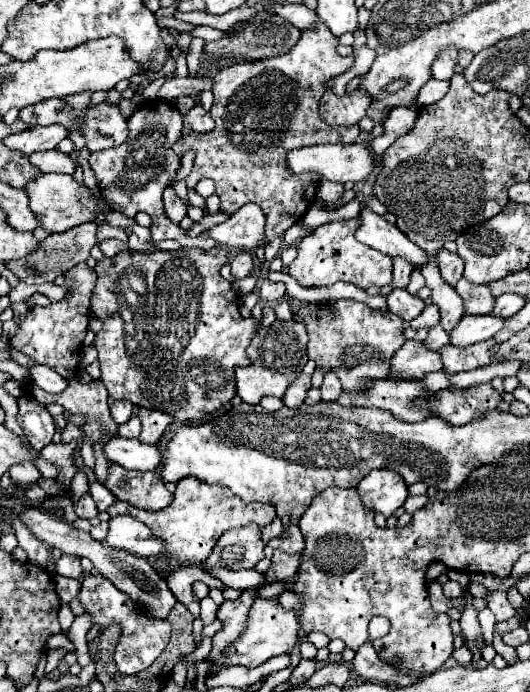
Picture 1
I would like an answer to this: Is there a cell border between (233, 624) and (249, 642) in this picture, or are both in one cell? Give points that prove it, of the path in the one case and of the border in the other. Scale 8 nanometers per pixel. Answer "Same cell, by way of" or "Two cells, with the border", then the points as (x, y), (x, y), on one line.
Two cells, with the border (210, 663), (214, 663), (219, 658), (224, 657), (226, 649), (234, 641), (241, 638), (248, 624), (250, 609), (253, 607), (256, 599)

